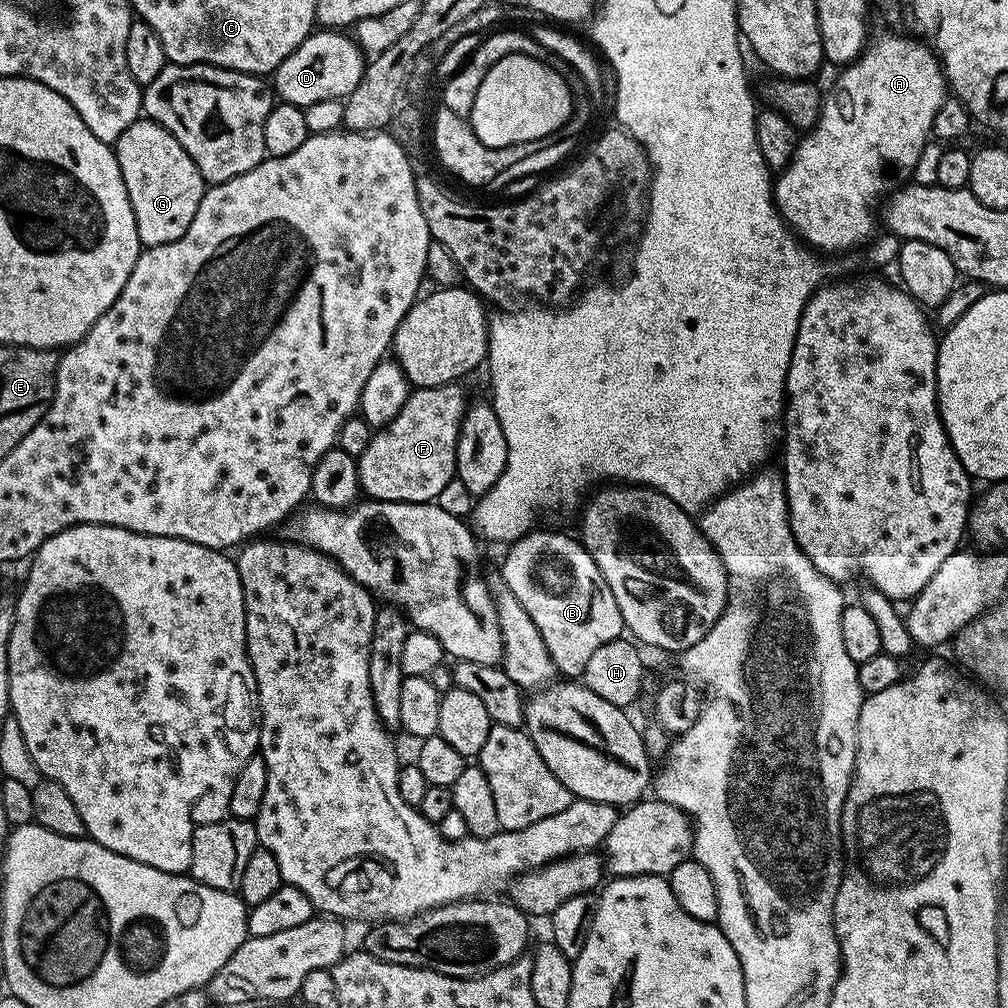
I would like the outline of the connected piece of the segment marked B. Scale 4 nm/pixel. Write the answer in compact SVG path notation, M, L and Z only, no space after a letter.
M529 530L519 540L507 545L507 552L502 563L502 579L504 584L522 602L522 610L530 614L534 626L538 626L538 634L542 634L542 642L546 642L546 650L550 650L550 658L554 658L557 673L568 678L583 677L586 662L598 646L606 646L606 642L614 642L625 635L622 610L618 610L618 602L606 586L606 578L602 578L602 570L598 570L598 562L585 550L575 535L567 536L564 532L536 532Z

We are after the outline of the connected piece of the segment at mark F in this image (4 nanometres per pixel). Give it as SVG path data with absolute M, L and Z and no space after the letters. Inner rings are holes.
M455 382L409 391L400 413L373 435L370 446L366 446L366 450L358 458L359 491L365 497L407 504L427 504L435 501L438 494L442 494L446 482L456 476L456 444L459 442L460 426L466 409L464 392L459 386Z

